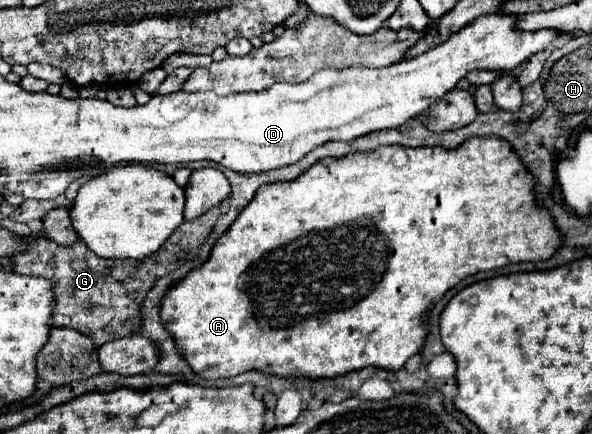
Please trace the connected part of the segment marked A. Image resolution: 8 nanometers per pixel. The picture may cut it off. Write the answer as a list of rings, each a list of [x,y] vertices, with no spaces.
[[[468,138],[466,142],[462,142],[462,146],[454,148],[454,150],[446,150],[446,148],[404,148],[404,146],[380,146],[372,152],[356,152],[356,154],[348,154],[344,158],[326,158],[326,160],[320,160],[316,162],[310,170],[302,172],[296,180],[292,182],[280,182],[280,184],[266,184],[262,188],[258,188],[256,196],[250,200],[250,204],[240,212],[240,216],[234,220],[234,224],[222,234],[222,238],[214,244],[208,260],[188,272],[182,280],[178,280],[176,284],[172,284],[172,288],[164,294],[162,302],[160,302],[160,322],[164,324],[164,328],[172,334],[174,342],[178,344],[178,350],[180,350],[180,356],[190,364],[190,368],[206,378],[206,380],[216,380],[216,378],[232,378],[232,376],[238,376],[238,374],[244,374],[244,372],[250,372],[250,370],[258,370],[258,372],[264,372],[264,374],[274,374],[274,376],[280,376],[280,378],[298,378],[298,376],[304,376],[308,380],[320,380],[320,378],[336,378],[336,376],[342,376],[342,374],[348,374],[348,372],[354,372],[354,370],[362,370],[362,368],[368,368],[368,366],[374,366],[374,368],[382,368],[382,370],[388,370],[388,372],[396,372],[400,370],[406,360],[414,354],[418,354],[422,350],[422,344],[424,344],[424,336],[426,336],[426,326],[420,326],[420,320],[422,316],[426,314],[426,310],[430,308],[432,302],[438,302],[450,288],[454,288],[460,280],[468,278],[468,276],[474,276],[478,272],[488,272],[488,270],[498,270],[498,268],[504,268],[506,264],[514,264],[514,262],[538,262],[538,260],[548,260],[560,246],[560,234],[550,218],[550,214],[542,208],[538,208],[536,204],[536,198],[534,198],[534,180],[532,176],[528,174],[528,170],[524,168],[524,164],[520,162],[520,158],[514,154],[514,150],[510,150],[510,144],[502,138]]]

